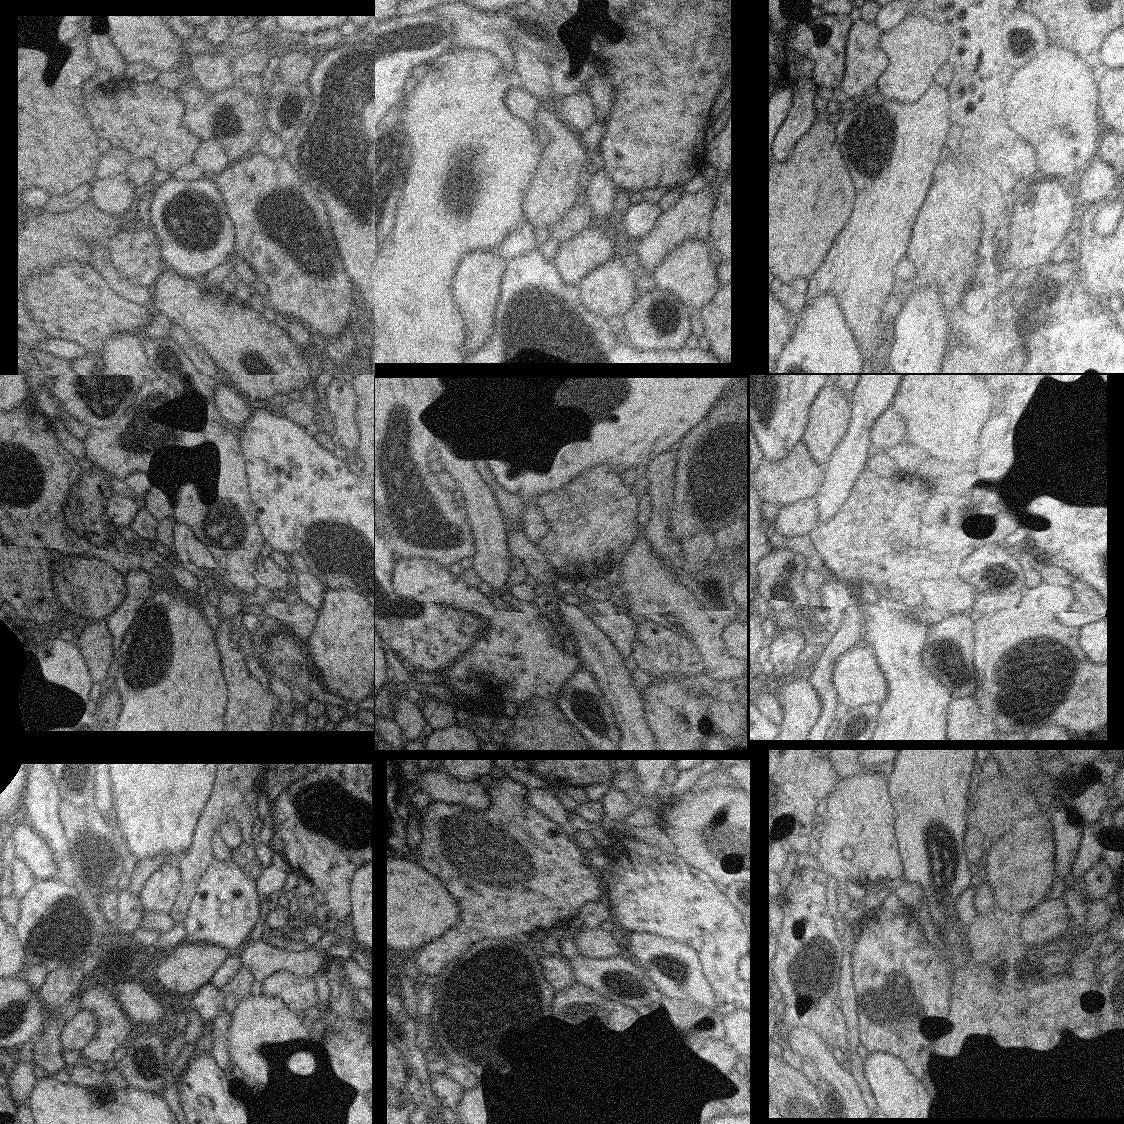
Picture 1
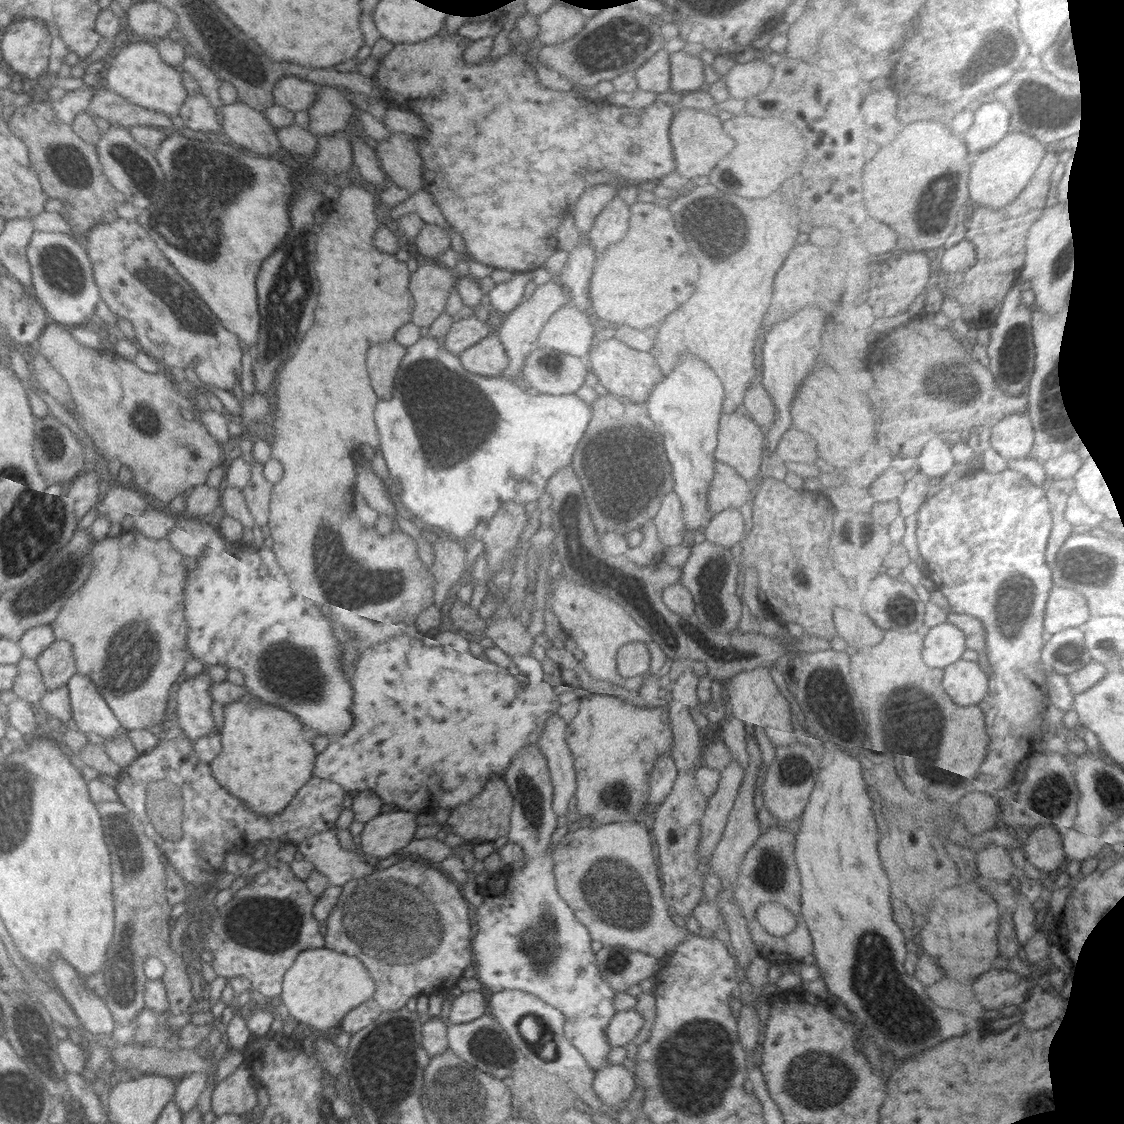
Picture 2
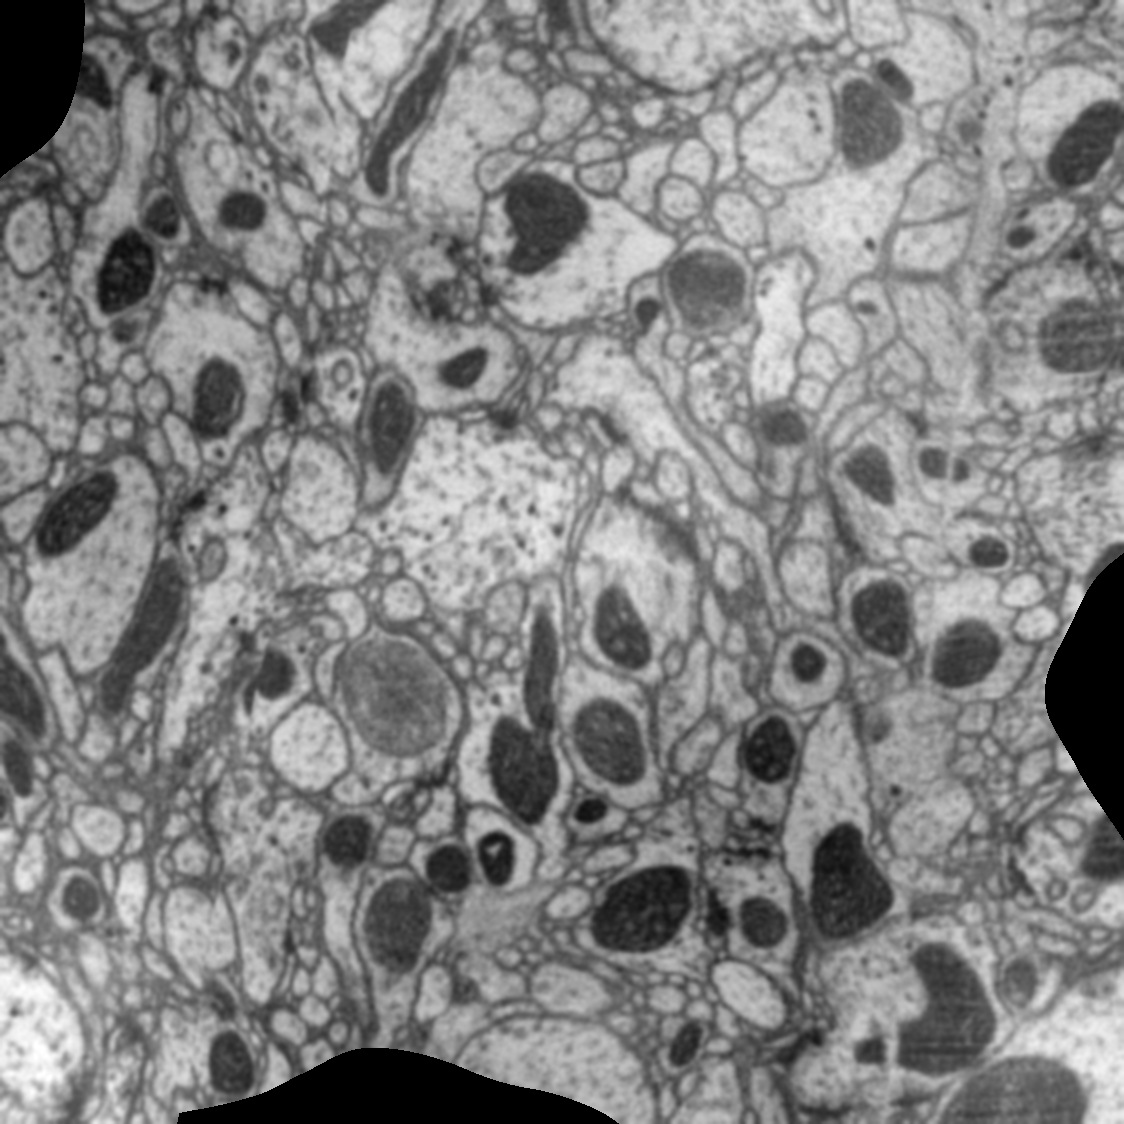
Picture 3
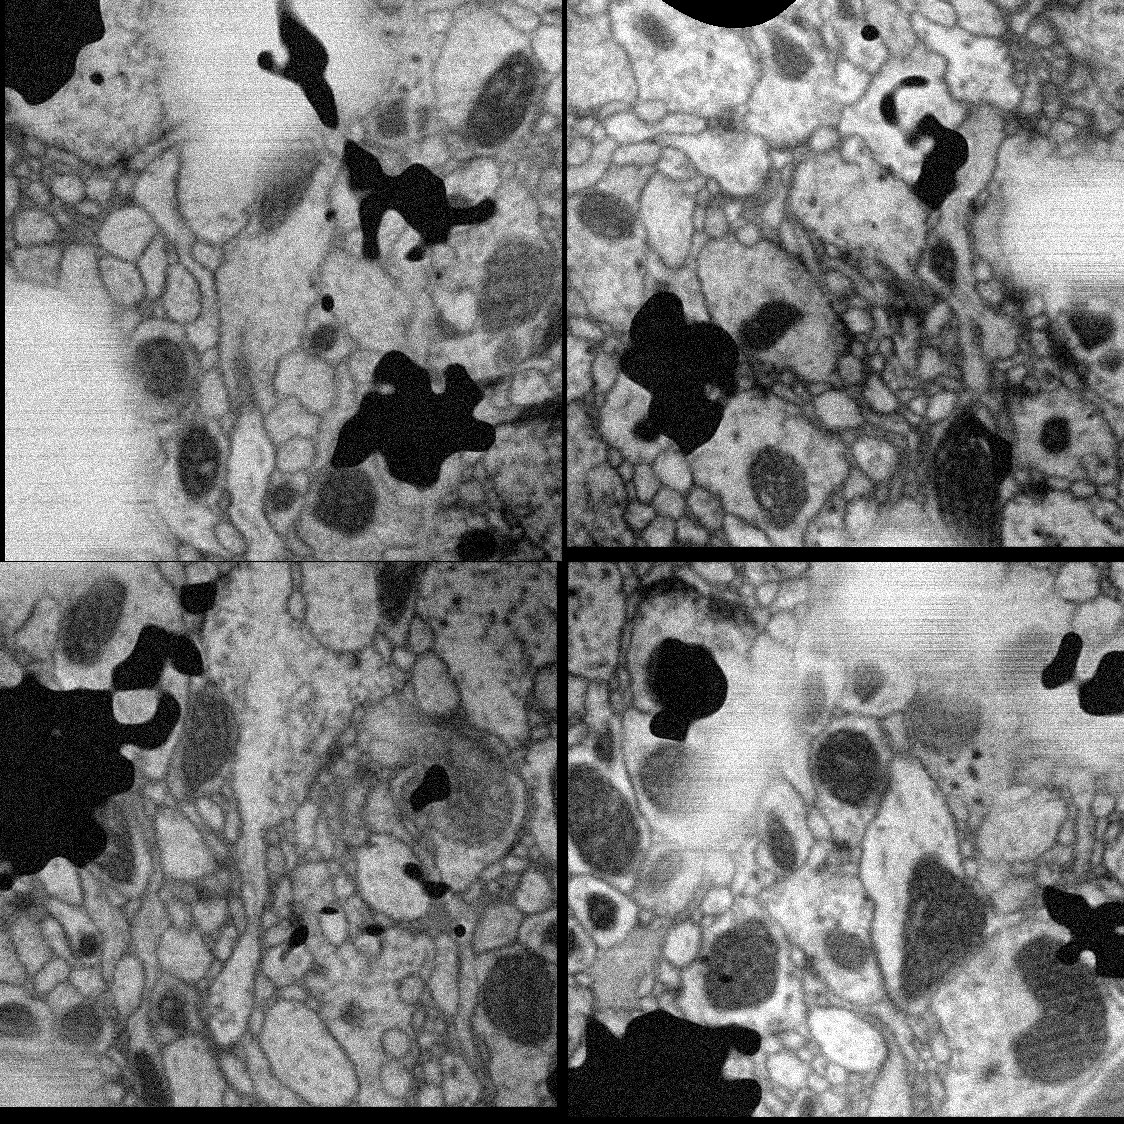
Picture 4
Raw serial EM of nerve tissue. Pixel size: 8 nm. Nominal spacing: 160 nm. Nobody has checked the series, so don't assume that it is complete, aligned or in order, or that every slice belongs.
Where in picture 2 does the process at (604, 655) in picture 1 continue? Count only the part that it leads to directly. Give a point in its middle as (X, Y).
(552, 741)

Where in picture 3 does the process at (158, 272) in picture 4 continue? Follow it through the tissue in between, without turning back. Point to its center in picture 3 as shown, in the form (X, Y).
(718, 129)

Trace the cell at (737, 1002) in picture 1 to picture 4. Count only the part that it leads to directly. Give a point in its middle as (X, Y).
(594, 826)

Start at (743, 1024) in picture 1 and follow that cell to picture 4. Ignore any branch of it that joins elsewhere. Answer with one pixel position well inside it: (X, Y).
(682, 944)

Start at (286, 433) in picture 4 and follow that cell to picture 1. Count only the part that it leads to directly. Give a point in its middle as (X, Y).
(795, 478)

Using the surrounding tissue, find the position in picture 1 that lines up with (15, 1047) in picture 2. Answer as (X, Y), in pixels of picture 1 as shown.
(83, 897)

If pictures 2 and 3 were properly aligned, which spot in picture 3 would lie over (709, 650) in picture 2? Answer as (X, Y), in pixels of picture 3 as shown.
(759, 511)

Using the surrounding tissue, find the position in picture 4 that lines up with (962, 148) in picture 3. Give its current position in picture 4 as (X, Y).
(381, 138)

